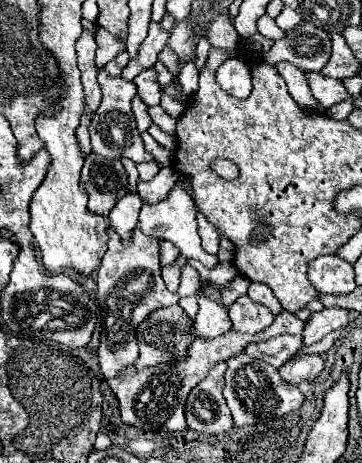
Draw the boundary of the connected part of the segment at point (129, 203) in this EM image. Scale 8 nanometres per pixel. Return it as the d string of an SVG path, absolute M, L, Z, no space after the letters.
M127 192L109 212L109 224L121 236L121 240L125 242L131 240L131 234L137 228L137 216L139 216L141 206L143 206L141 198L137 194Z

